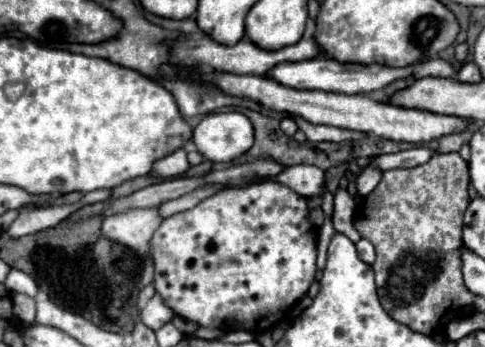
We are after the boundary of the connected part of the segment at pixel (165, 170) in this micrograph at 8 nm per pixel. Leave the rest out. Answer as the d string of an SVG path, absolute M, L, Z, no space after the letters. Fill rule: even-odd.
M179 149L179 151L167 155L165 159L161 159L159 163L155 163L155 167L153 167L151 173L155 177L159 177L159 179L165 179L165 177L177 177L177 175L181 175L183 171L187 171L187 167L189 167L187 153L185 153L185 149Z

